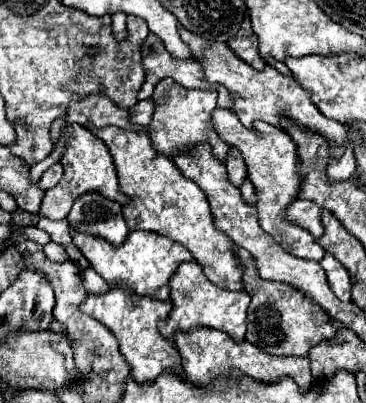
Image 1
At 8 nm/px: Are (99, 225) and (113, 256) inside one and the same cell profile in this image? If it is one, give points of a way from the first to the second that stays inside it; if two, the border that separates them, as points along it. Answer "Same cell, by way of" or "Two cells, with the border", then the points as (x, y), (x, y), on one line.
Two cells, with the border (69, 226), (82, 233), (101, 237), (103, 240), (106, 239), (113, 246), (120, 246), (127, 239), (129, 231)

